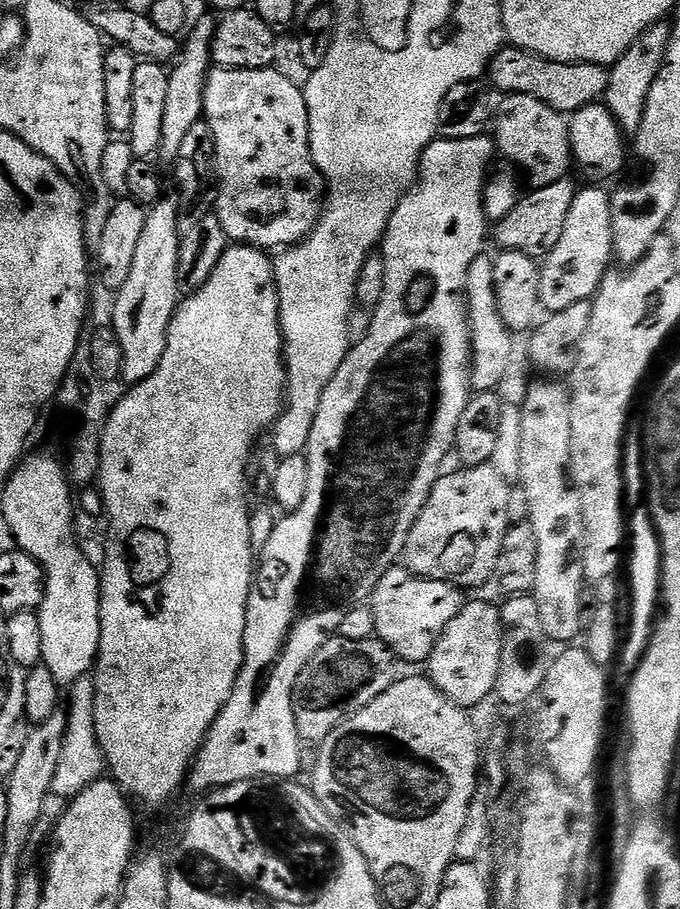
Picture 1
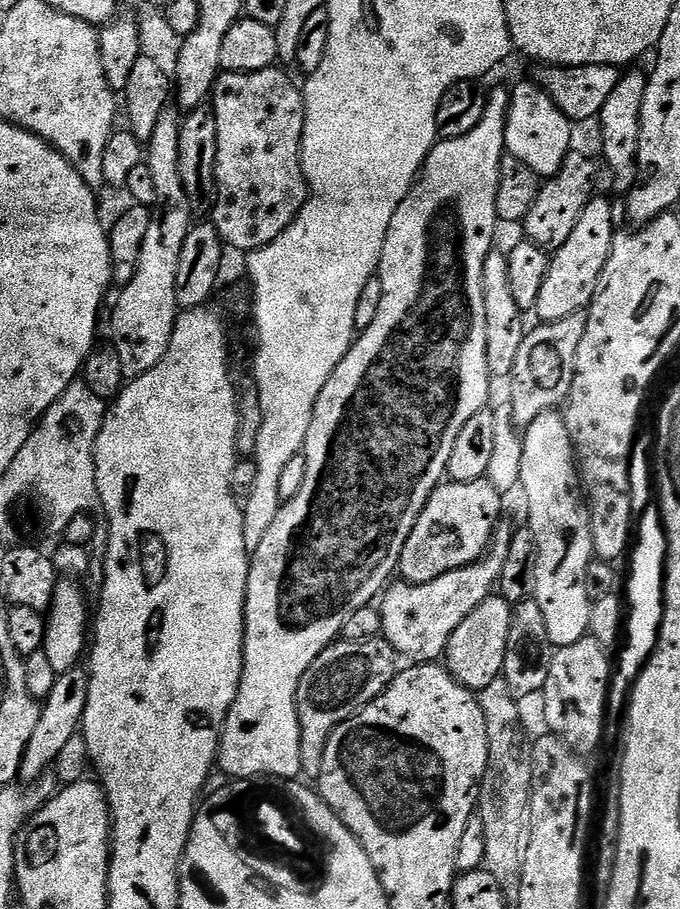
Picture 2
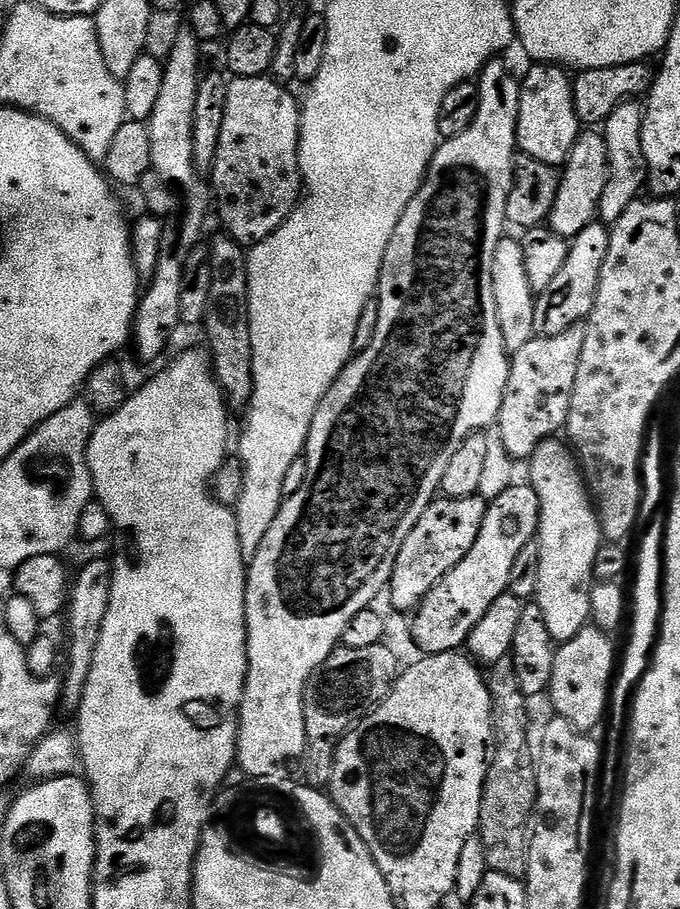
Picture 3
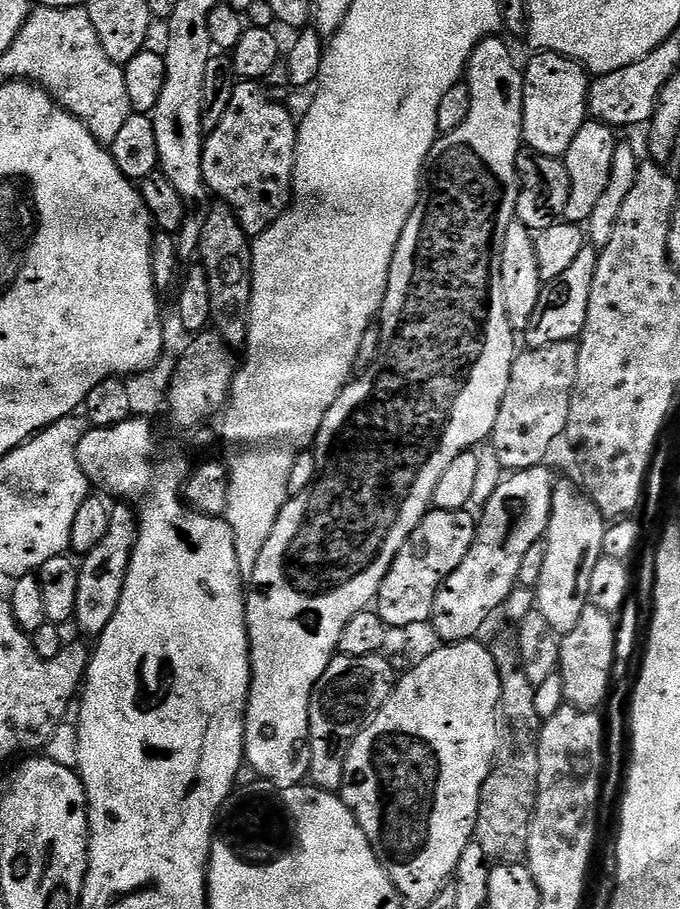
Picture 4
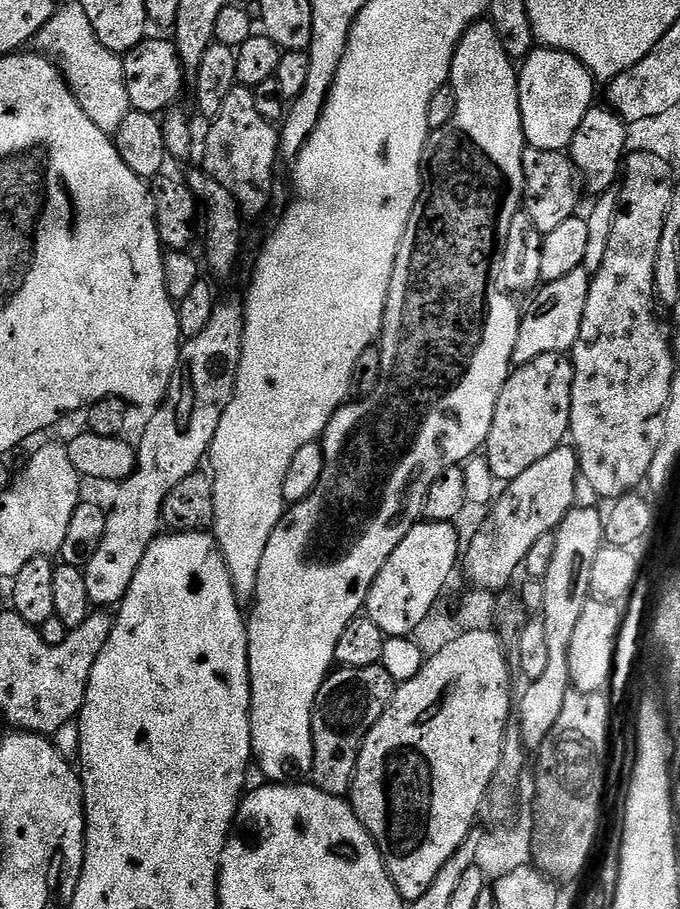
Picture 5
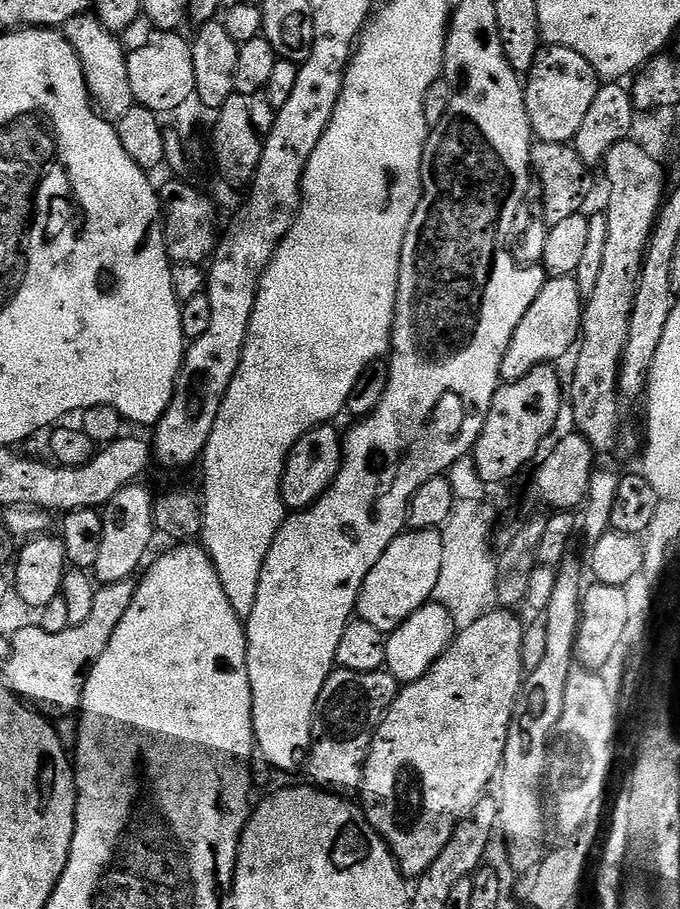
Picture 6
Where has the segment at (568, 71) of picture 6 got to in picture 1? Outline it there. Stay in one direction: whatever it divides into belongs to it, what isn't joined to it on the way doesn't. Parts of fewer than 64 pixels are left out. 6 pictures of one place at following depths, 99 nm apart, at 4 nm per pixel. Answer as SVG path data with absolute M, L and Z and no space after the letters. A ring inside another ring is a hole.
M508 94L501 99L500 115L494 121L494 144L499 155L501 152L507 163L515 164L533 189L565 179L568 167L574 164L572 130L565 113L555 112L538 98Z

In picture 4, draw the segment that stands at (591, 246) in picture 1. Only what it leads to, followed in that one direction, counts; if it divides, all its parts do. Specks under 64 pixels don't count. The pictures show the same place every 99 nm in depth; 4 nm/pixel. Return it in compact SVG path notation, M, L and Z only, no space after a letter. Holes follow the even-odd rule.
M586 246L574 258L574 263L564 271L562 278L553 284L541 287L538 306L534 310L534 318L530 318L530 326L526 333L528 348L554 346L554 342L576 340L584 333L588 307L590 306L590 290L596 273L597 249Z

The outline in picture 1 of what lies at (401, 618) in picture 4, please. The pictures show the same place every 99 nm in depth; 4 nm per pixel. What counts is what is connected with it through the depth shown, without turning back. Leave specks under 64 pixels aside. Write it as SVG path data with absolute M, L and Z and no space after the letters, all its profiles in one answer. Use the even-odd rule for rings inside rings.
M491 462L473 468L461 467L459 471L441 475L432 487L426 506L422 506L406 538L402 560L416 576L424 576L427 580L441 580L447 584L455 584L461 590L469 590L468 588L476 588L495 577L498 554L502 554L502 538L506 538L513 519L512 492L508 489L511 488L510 481L502 478L502 474L498 474Z

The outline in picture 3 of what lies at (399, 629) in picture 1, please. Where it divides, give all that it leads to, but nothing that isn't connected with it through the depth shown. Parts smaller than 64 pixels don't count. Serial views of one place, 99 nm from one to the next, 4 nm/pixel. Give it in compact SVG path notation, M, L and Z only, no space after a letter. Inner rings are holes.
M513 483L512 487L498 494L498 498L491 500L484 509L484 526L466 558L446 573L414 610L410 620L412 636L424 654L437 656L467 645L474 626L482 622L486 610L490 610L502 593L508 591L514 561L518 559L522 546L537 539L539 527L538 496L534 494L531 484Z

